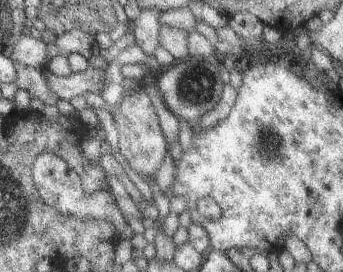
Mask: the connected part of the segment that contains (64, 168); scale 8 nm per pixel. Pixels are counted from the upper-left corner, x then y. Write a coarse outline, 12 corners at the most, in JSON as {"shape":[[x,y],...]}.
{"shape":[[53,153],[32,162],[41,200],[62,215],[103,219],[133,236],[110,189],[86,195],[80,176]]}

